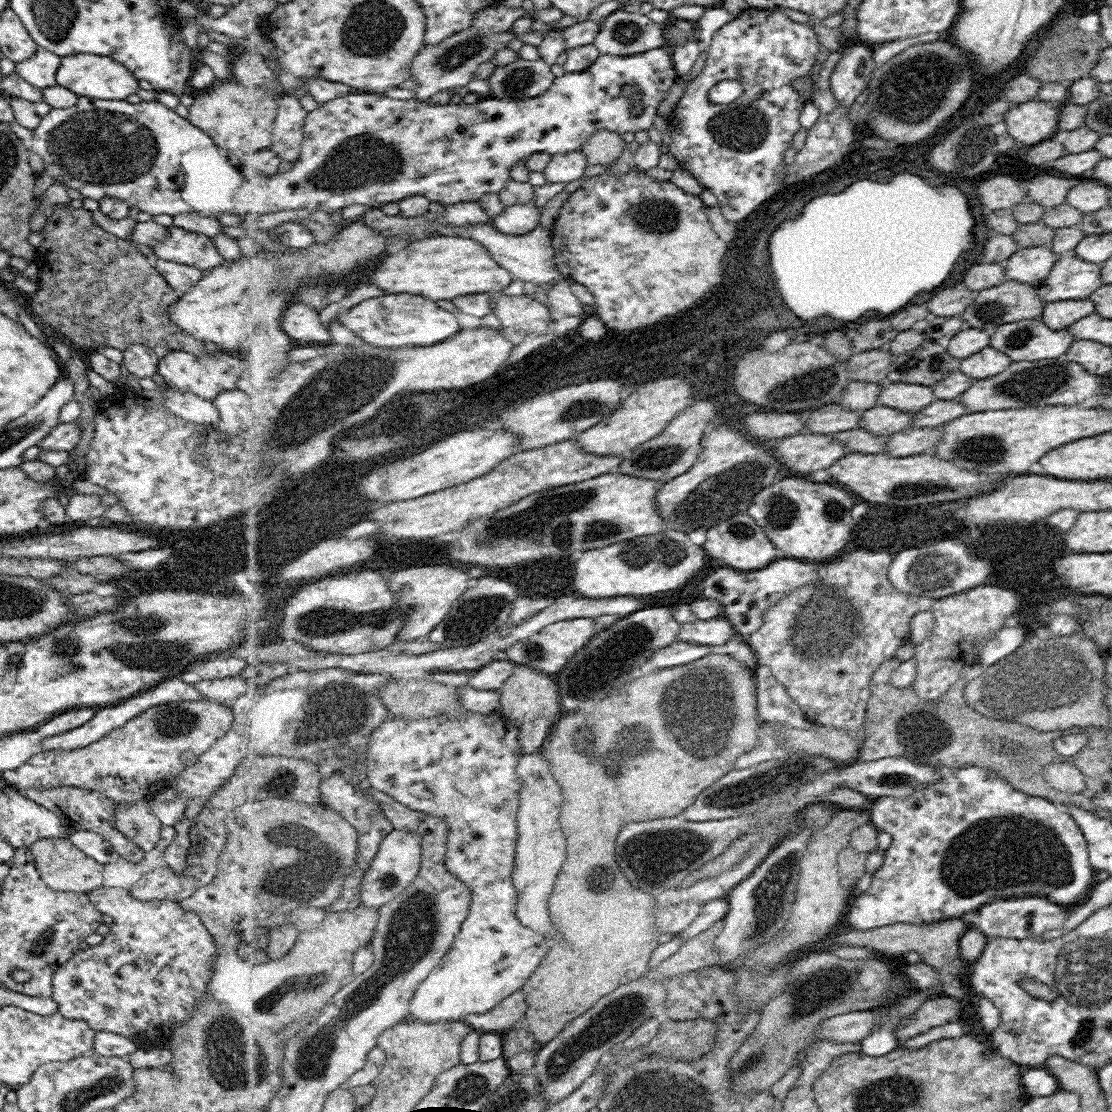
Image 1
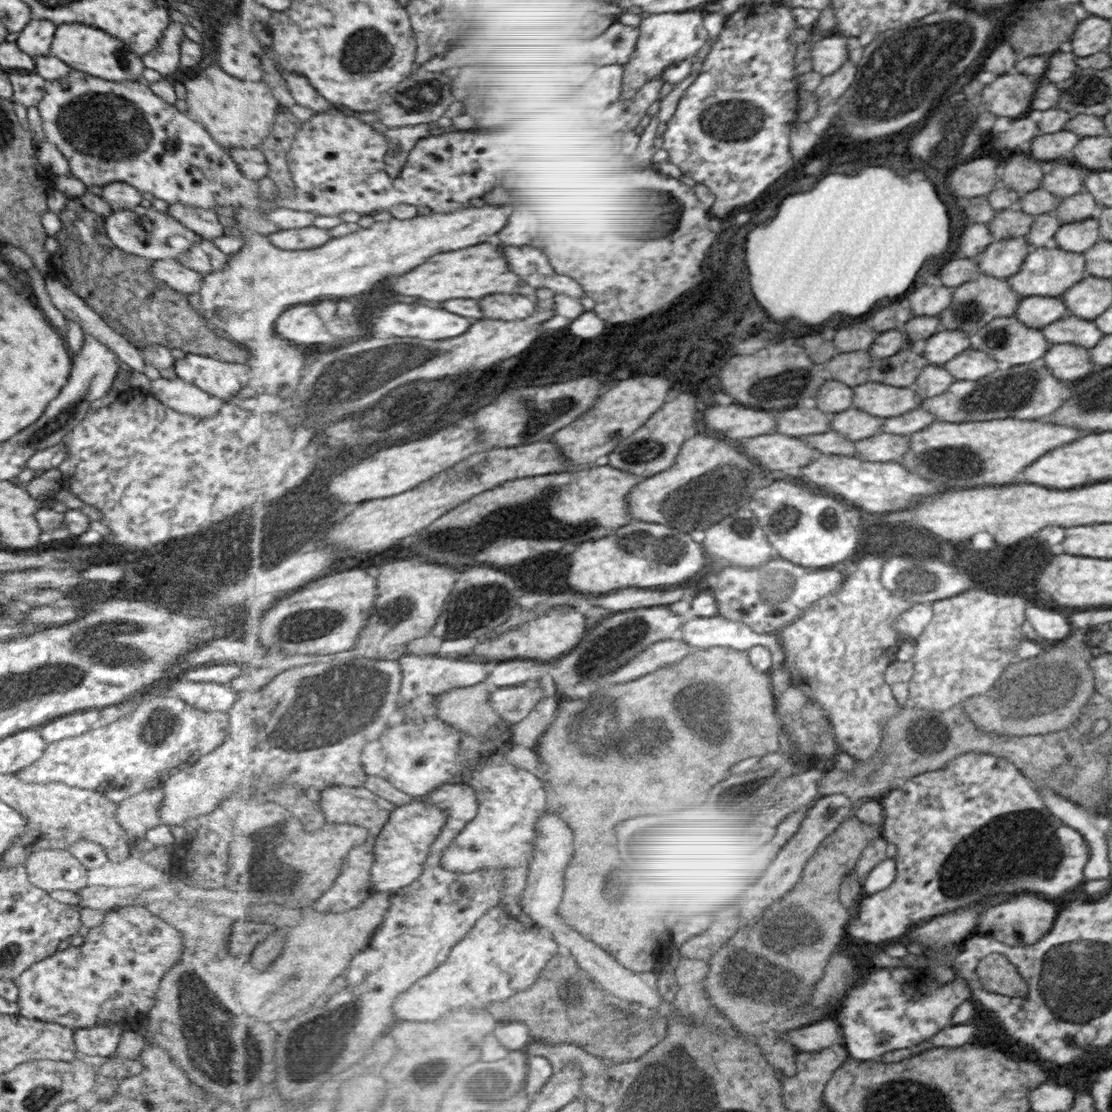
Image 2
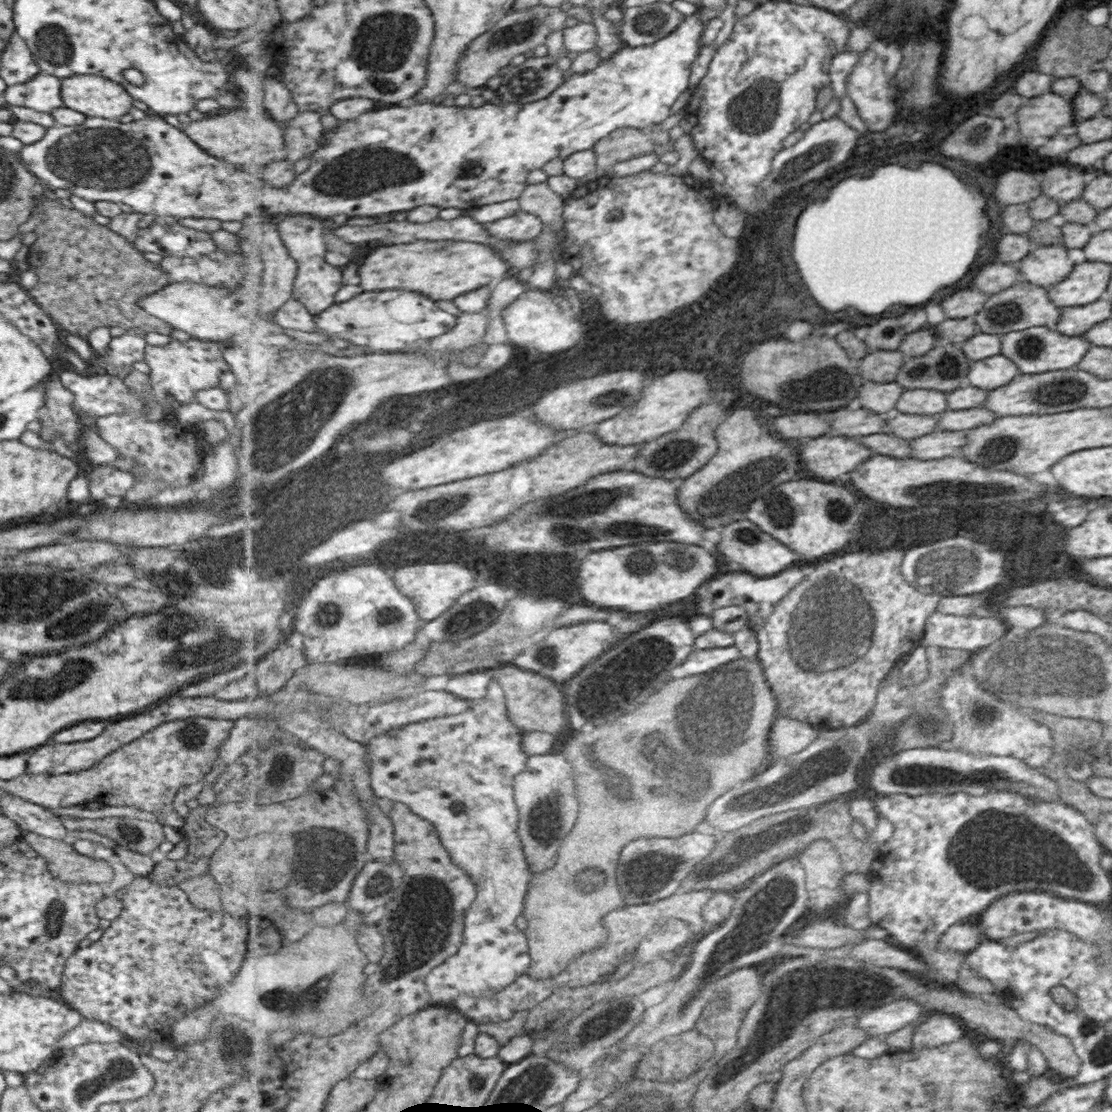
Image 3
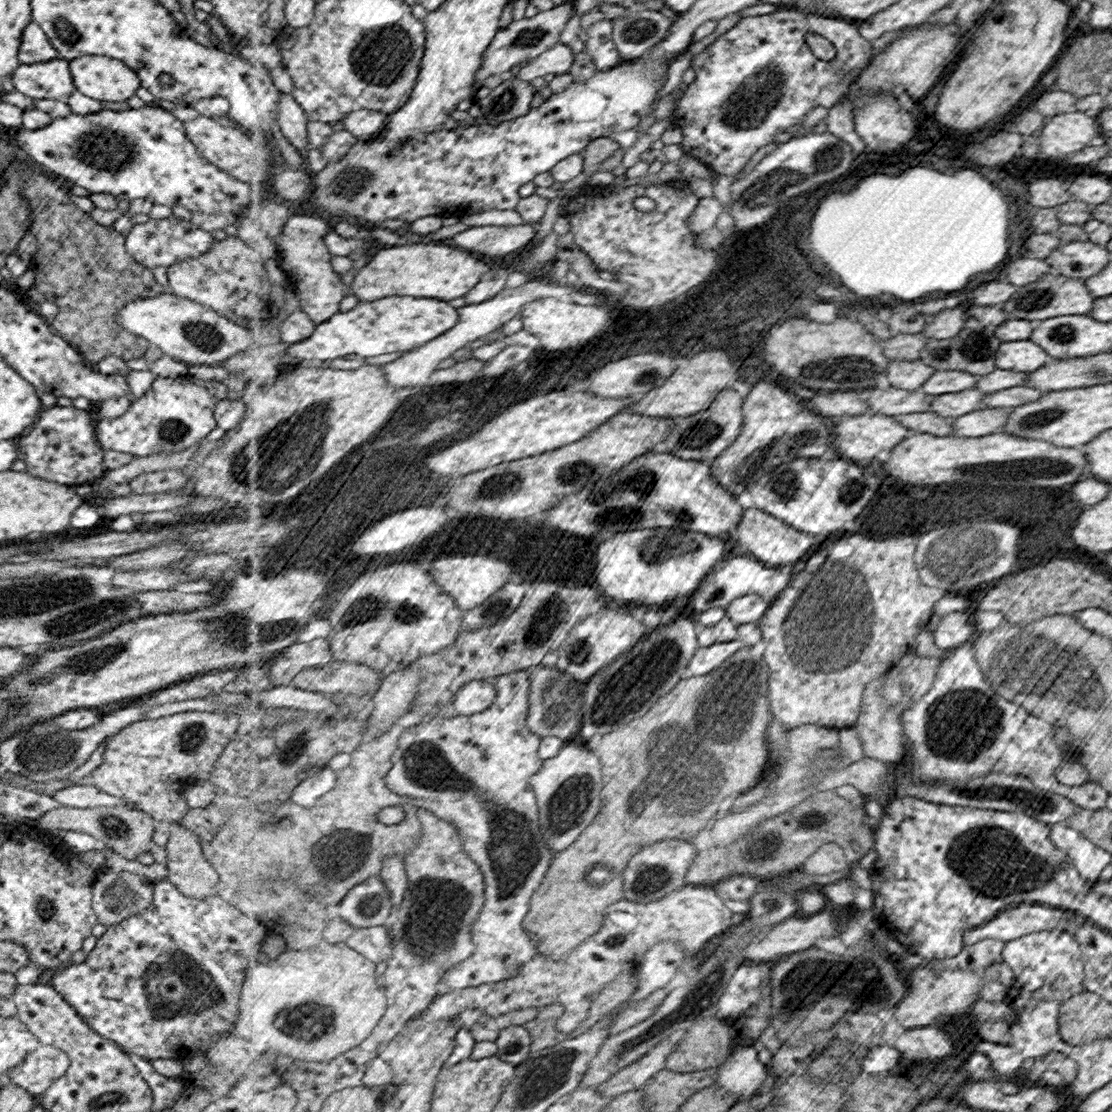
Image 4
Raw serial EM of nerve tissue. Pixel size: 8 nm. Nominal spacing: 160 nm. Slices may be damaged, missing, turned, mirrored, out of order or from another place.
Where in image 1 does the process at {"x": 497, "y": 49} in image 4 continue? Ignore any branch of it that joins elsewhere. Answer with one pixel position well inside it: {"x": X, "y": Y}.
{"x": 451, "y": 65}

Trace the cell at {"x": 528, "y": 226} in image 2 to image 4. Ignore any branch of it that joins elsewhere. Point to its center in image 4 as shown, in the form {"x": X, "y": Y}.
{"x": 493, "y": 240}

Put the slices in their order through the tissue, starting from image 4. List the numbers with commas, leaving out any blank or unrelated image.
4, 3, 1, 2

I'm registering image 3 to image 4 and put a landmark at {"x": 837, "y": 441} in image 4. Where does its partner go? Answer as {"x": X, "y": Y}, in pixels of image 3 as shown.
{"x": 828, "y": 461}

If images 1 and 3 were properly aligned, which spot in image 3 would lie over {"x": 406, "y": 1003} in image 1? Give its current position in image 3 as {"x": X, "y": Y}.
{"x": 410, "y": 995}

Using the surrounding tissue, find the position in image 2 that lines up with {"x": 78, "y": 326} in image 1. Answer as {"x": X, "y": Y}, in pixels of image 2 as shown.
{"x": 82, "y": 327}

